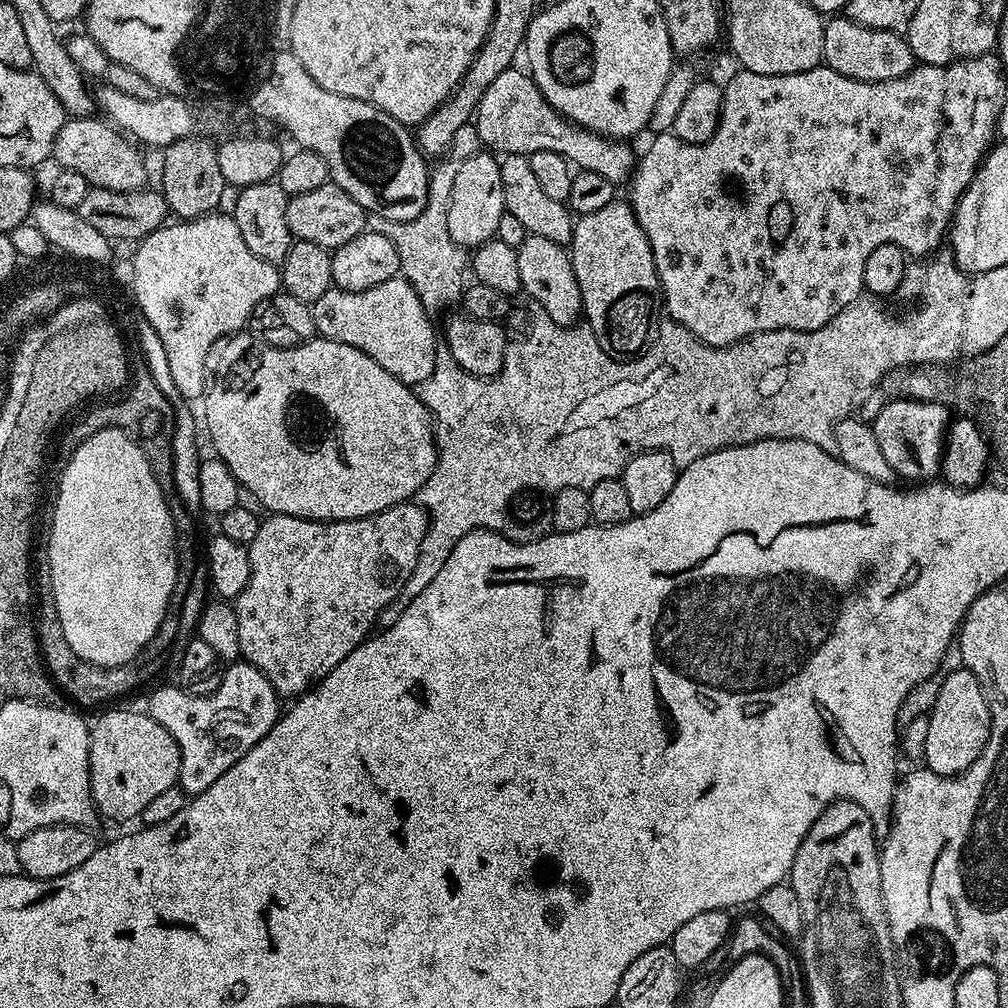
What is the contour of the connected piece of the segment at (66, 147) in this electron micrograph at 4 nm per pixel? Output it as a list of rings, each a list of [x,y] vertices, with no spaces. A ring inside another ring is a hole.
[[[91,115],[65,119],[62,130],[58,130],[56,141],[52,147],[51,159],[60,163],[63,170],[74,170],[86,178],[86,182],[94,188],[118,190],[119,192],[138,192],[149,183],[148,168],[140,157],[141,149],[125,133],[117,130],[107,119],[92,120]]]

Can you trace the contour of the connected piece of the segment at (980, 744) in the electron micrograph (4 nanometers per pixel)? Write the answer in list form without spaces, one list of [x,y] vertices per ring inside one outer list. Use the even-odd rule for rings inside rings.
[[[963,666],[952,668],[948,677],[940,680],[937,700],[927,714],[926,746],[923,763],[928,771],[939,776],[959,776],[982,753],[990,738],[990,710],[980,689],[978,678]]]

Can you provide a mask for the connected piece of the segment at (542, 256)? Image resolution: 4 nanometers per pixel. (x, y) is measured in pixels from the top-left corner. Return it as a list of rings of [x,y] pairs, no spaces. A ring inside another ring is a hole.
[[[528,234],[516,249],[516,253],[518,254],[518,278],[523,295],[528,295],[527,299],[531,303],[542,306],[542,310],[546,310],[546,314],[550,314],[550,318],[554,318],[554,322],[558,322],[560,326],[572,326],[577,323],[581,319],[584,307],[582,290],[578,290],[578,278],[574,278],[574,266],[569,249],[558,242],[550,242],[550,238]]]

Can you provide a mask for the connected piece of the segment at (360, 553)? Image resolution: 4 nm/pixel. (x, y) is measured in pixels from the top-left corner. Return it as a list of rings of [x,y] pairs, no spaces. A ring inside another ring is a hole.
[[[416,502],[395,504],[393,508],[387,508],[378,514],[357,520],[303,520],[297,516],[275,514],[261,519],[258,535],[254,537],[252,544],[247,545],[250,558],[250,580],[246,582],[246,590],[242,590],[242,594],[237,596],[234,601],[234,607],[238,614],[238,646],[241,657],[258,670],[262,670],[262,674],[266,674],[266,678],[270,682],[270,686],[274,686],[277,696],[296,698],[309,691],[324,677],[330,675],[338,666],[338,662],[342,662],[342,658],[346,658],[350,654],[350,650],[354,650],[362,641],[368,639],[374,625],[380,619],[380,611],[390,602],[394,602],[394,598],[398,598],[398,594],[404,591],[406,582],[414,570],[414,562],[418,562],[418,550],[422,550],[422,538],[426,538],[427,529],[428,514]]]

